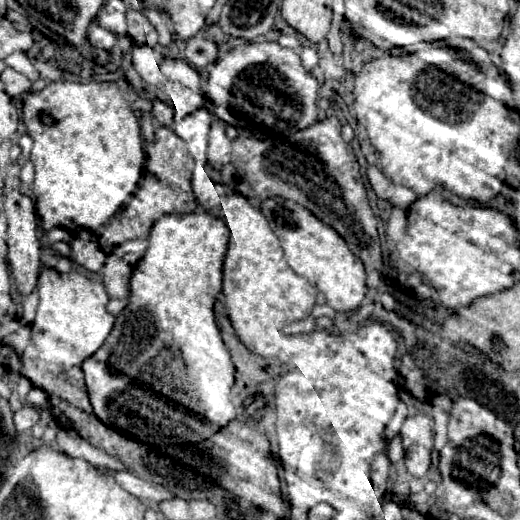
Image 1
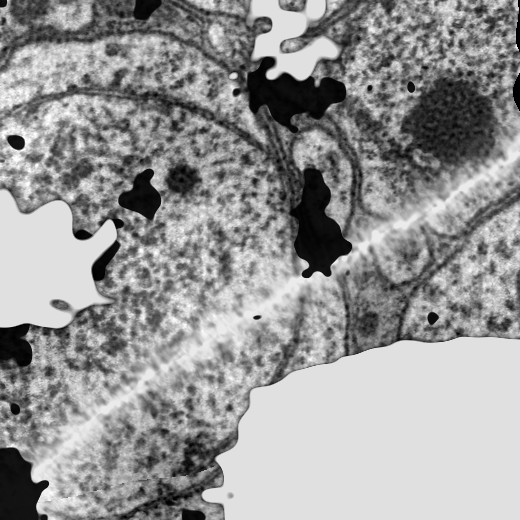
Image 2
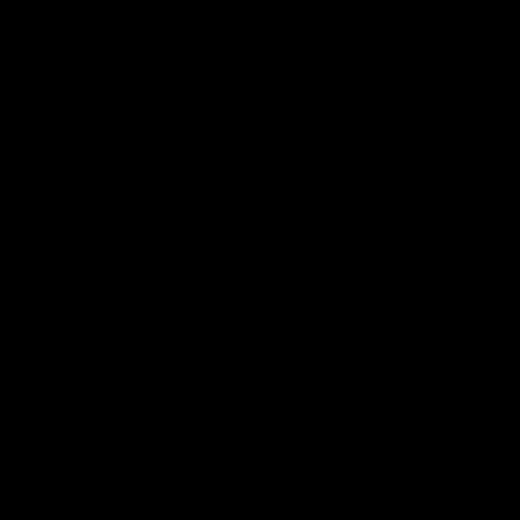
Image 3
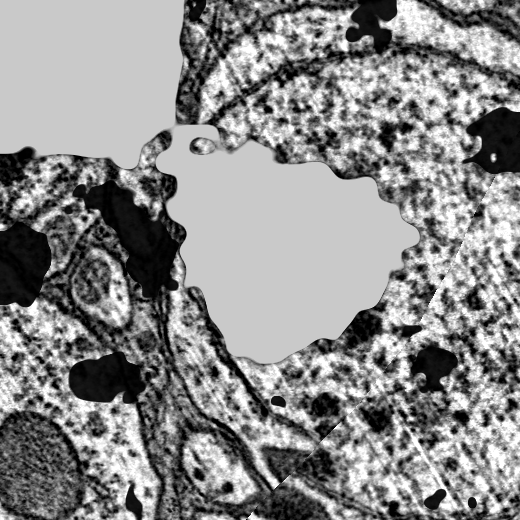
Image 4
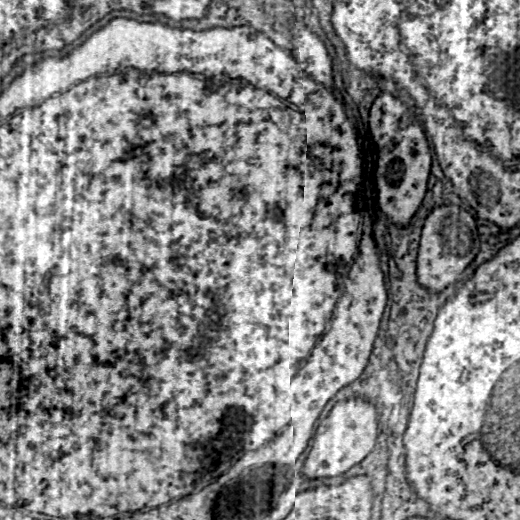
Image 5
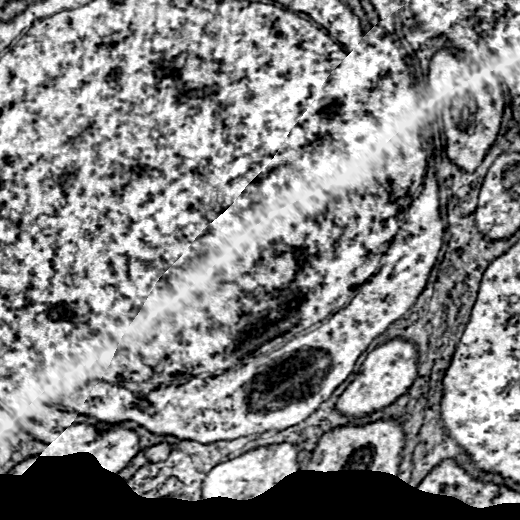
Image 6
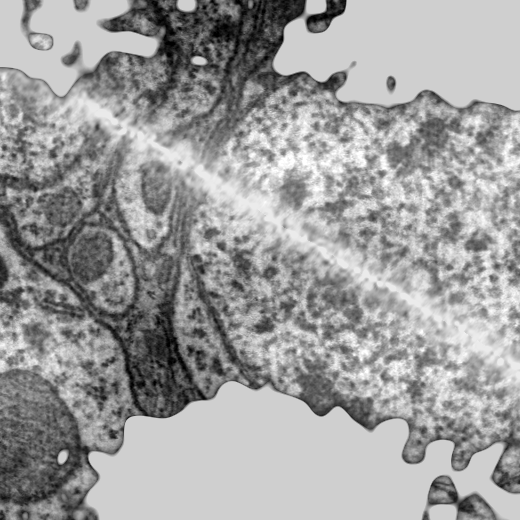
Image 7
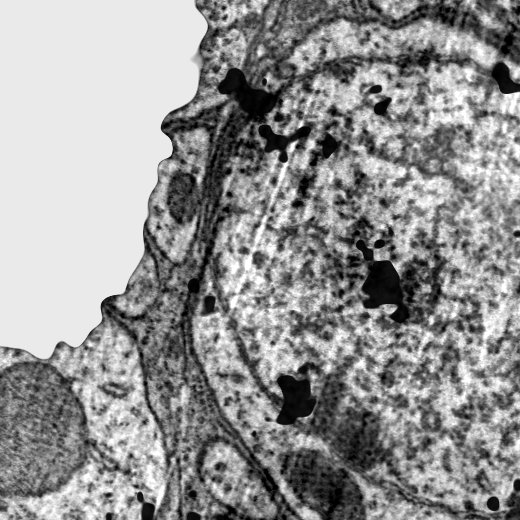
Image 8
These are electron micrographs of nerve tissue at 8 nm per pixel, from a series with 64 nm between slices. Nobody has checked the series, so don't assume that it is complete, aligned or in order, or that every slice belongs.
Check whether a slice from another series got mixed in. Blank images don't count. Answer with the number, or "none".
1

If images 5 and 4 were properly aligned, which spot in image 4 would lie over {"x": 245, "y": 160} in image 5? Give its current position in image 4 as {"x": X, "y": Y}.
{"x": 290, "y": 149}

